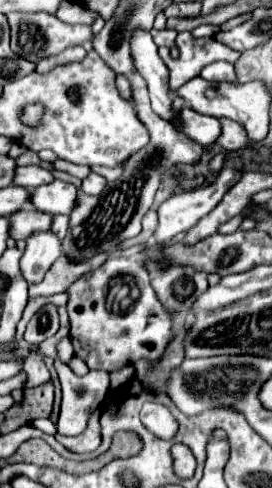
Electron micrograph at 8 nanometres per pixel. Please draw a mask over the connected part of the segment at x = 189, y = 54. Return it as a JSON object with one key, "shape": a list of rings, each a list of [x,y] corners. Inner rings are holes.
{"shape":[[[191,32],[179,34],[177,48],[179,48],[177,58],[169,54],[169,48],[159,48],[159,56],[163,58],[163,62],[171,72],[171,82],[169,82],[171,90],[177,90],[191,78],[199,76],[199,72],[215,60],[235,62],[239,58],[239,52],[231,50],[229,46],[213,38],[193,38]]]}

